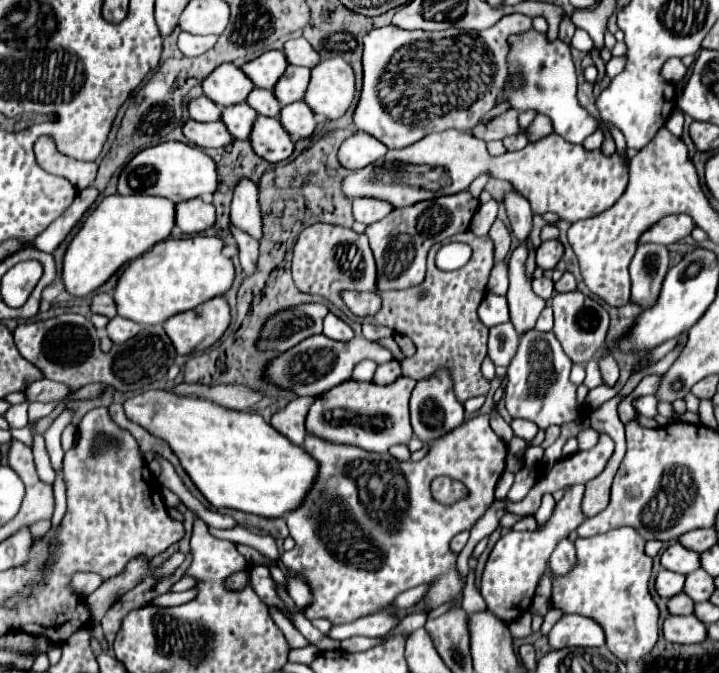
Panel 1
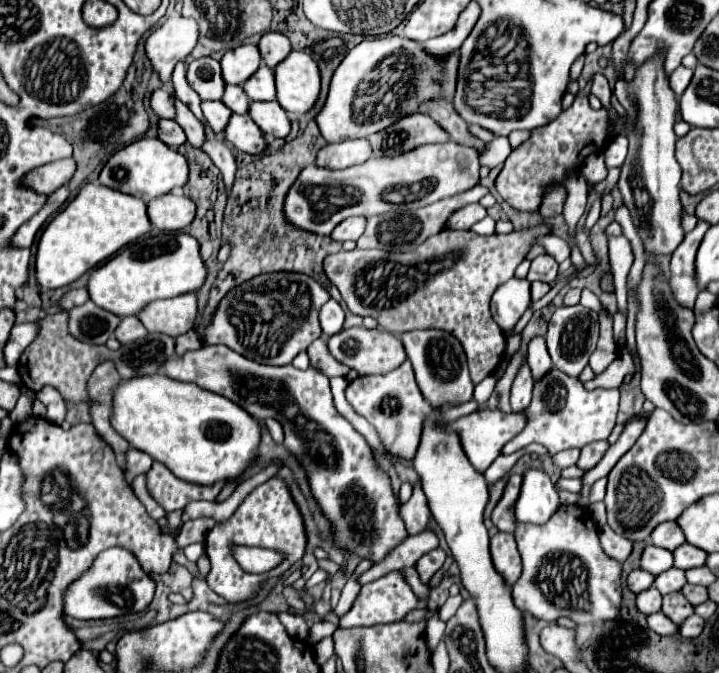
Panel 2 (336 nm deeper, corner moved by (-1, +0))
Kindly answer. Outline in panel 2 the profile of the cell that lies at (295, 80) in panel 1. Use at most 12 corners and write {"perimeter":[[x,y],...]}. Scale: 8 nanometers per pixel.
{"perimeter":[[259,67],[243,89],[251,101],[275,99],[275,77]]}

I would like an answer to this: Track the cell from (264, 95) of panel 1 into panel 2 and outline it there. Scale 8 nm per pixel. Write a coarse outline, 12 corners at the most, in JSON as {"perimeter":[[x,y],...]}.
{"perimeter":[[227,85],[221,99],[233,113],[245,115],[249,97],[241,85]]}

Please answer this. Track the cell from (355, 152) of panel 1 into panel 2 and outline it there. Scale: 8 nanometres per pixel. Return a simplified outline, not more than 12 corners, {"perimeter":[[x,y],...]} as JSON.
{"perimeter":[[367,139],[325,145],[317,167],[347,169],[371,157]]}

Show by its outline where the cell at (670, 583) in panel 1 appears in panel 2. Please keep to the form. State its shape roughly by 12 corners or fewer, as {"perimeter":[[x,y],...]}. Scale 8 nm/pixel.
{"perimeter":[[643,569],[631,571],[627,587],[633,593],[649,589],[655,581]]}

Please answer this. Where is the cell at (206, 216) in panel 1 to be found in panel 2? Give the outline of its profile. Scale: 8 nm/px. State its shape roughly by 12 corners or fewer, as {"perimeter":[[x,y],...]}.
{"perimeter":[[167,193],[147,203],[151,225],[181,231],[195,203]]}

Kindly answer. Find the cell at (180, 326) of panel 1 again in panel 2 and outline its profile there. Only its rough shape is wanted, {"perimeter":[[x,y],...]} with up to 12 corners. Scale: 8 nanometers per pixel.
{"perimeter":[[195,293],[157,299],[137,315],[149,333],[179,337],[197,319]]}

